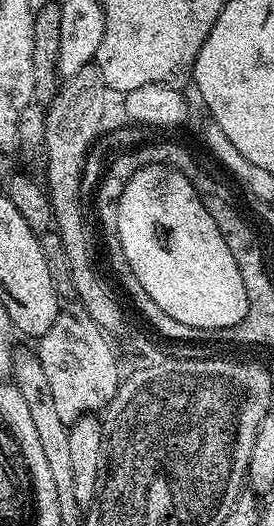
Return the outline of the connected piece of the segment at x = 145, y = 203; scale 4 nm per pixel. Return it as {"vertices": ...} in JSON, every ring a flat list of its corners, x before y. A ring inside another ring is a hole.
{"vertices":[[146,163,122,184,118,202,118,236,124,257,136,273,136,281,144,285,144,293,160,305,180,325,195,326,209,333,229,332,246,317,249,299,241,270,236,269,232,252,220,235,216,223,208,215,203,196,175,167,164,163]]}

